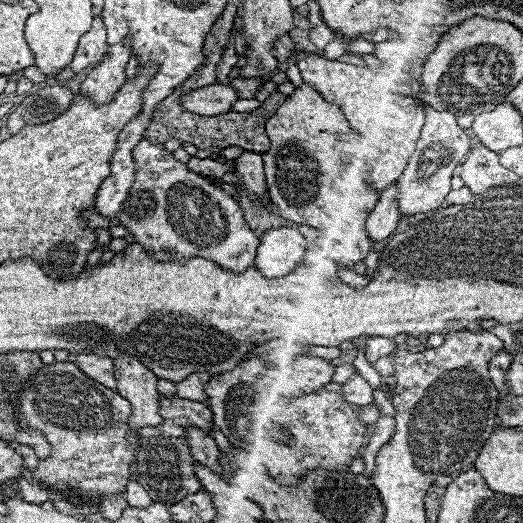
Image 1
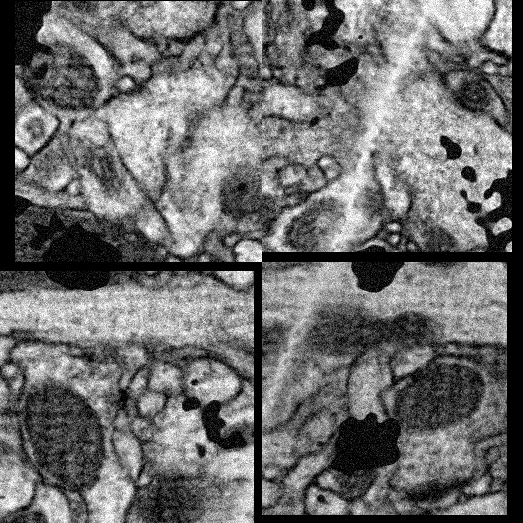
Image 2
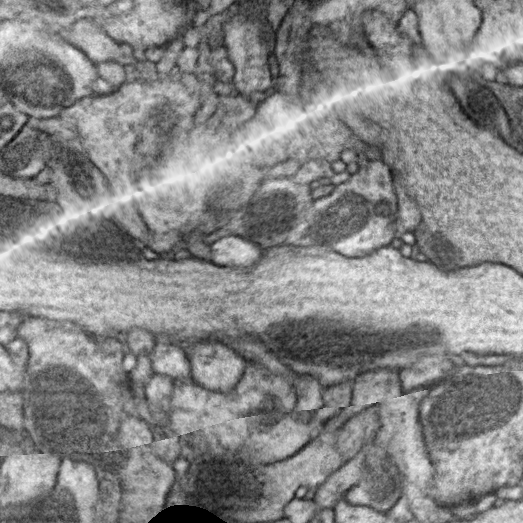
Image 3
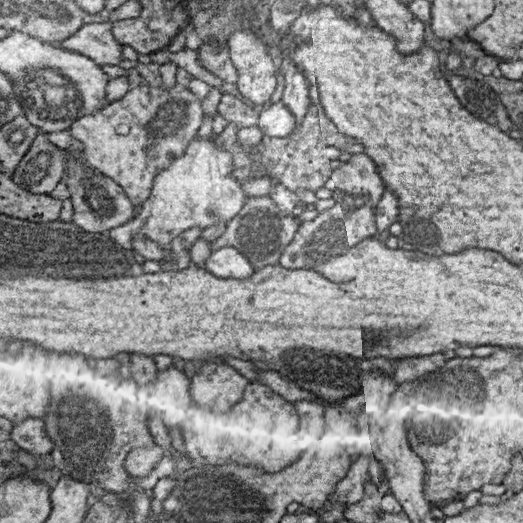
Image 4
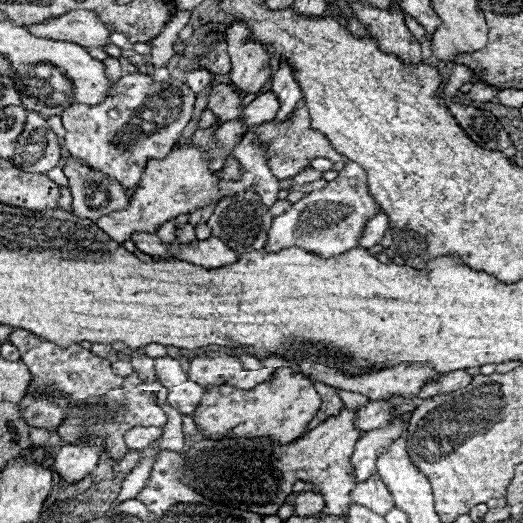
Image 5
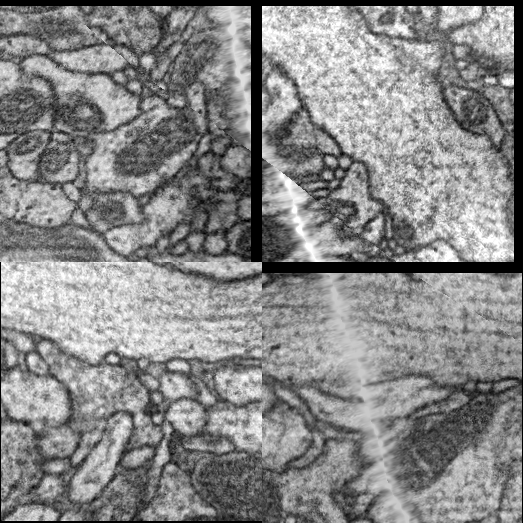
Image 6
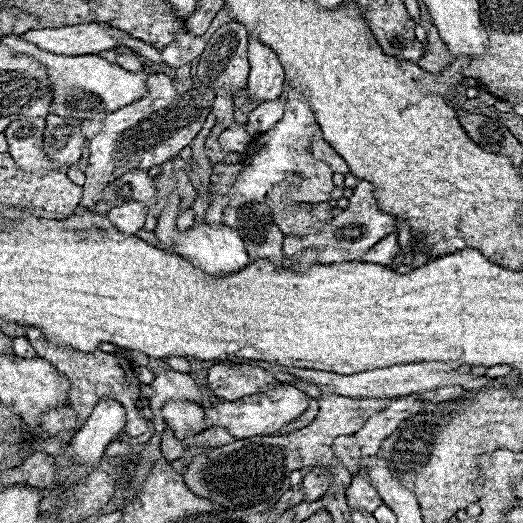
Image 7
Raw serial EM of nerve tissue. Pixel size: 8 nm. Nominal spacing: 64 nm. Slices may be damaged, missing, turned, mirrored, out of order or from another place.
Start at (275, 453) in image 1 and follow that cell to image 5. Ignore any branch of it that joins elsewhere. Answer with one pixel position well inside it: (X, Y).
(280, 410)

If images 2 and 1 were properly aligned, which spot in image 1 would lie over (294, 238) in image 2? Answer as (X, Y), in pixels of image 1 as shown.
(217, 229)

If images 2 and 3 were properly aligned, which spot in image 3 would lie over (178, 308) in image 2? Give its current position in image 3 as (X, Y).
(177, 292)

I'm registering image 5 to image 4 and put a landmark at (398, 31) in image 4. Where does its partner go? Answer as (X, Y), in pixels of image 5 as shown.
(396, 54)

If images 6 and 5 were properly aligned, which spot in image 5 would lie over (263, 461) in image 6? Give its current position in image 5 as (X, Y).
(271, 429)

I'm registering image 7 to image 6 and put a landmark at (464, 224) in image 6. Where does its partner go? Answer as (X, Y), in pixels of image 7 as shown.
(493, 230)

